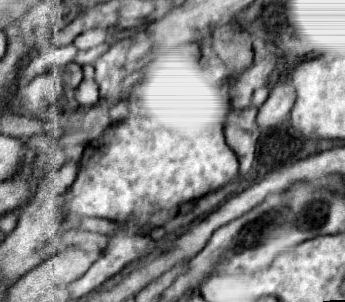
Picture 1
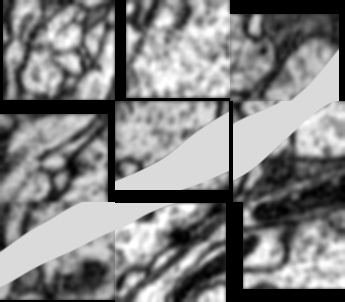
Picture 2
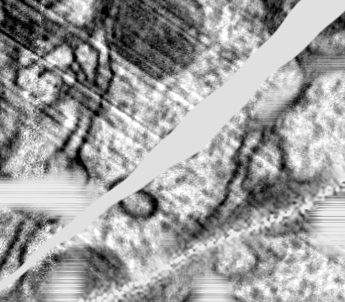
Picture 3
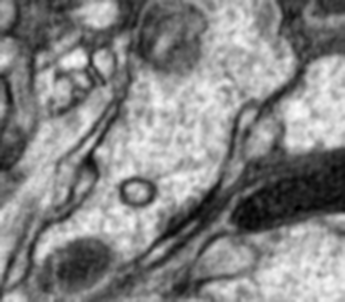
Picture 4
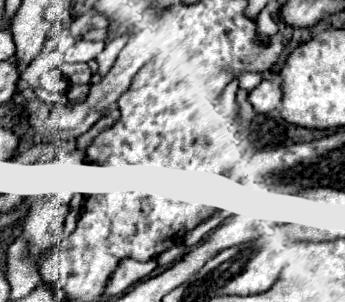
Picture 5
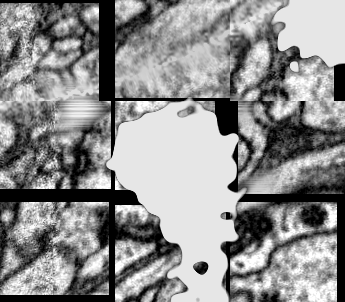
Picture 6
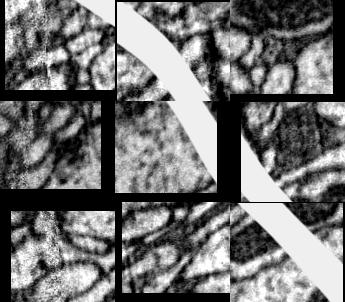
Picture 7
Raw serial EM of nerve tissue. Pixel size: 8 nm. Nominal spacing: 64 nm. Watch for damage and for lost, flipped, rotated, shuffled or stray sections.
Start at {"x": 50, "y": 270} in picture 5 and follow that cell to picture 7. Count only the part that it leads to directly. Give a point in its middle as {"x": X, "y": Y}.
{"x": 155, "y": 157}

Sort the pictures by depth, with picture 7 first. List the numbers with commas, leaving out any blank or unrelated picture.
7, 1, 6, 5, 2, 4, 3

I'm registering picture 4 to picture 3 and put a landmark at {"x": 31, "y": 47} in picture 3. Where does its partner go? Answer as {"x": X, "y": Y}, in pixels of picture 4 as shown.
{"x": 45, "y": 49}

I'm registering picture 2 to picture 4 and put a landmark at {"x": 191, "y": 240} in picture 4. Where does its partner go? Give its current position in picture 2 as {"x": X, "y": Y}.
{"x": 191, "y": 250}

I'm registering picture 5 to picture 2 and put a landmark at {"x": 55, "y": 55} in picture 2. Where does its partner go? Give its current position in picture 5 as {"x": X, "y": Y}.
{"x": 66, "y": 66}

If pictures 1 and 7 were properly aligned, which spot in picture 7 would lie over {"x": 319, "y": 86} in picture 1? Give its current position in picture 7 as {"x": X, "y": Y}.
{"x": 318, "y": 67}

